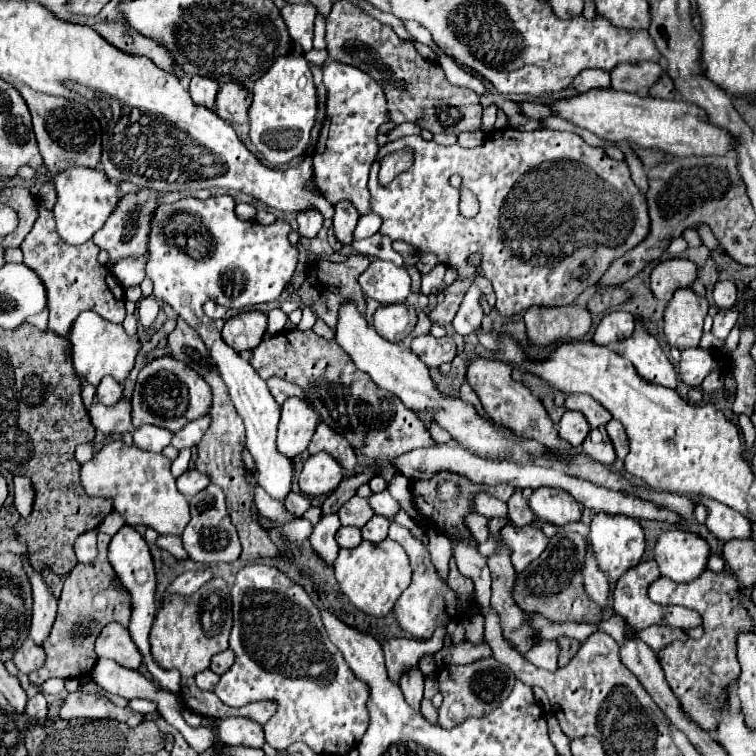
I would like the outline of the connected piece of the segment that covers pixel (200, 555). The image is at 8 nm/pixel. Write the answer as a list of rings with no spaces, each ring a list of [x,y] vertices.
[[[208,485],[198,495],[194,495],[190,499],[190,515],[192,515],[192,519],[182,533],[182,543],[192,561],[208,565],[208,563],[220,563],[220,561],[230,563],[240,557],[242,547],[238,541],[238,533],[236,533],[234,525],[230,523],[230,517],[226,511],[226,501],[224,501],[220,487]]]

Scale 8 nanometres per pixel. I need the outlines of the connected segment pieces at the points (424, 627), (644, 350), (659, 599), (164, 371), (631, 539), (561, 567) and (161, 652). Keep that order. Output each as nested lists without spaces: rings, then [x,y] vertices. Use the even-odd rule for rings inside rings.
[[[390,523],[388,537],[394,539],[394,541],[398,541],[404,547],[404,551],[410,557],[410,567],[412,567],[412,583],[398,597],[398,601],[396,601],[394,609],[392,609],[392,613],[396,615],[396,621],[400,623],[400,627],[404,631],[408,631],[412,637],[418,637],[418,639],[430,639],[436,627],[446,627],[450,621],[454,621],[454,617],[462,619],[462,617],[470,617],[472,613],[480,611],[478,609],[480,605],[476,601],[476,593],[470,593],[468,599],[460,599],[460,595],[456,591],[452,591],[440,579],[438,571],[434,569],[434,565],[430,561],[426,545],[420,539],[416,539],[406,527],[402,527],[398,523]],[[448,603],[450,603],[450,609],[448,609]]]
[[[636,319],[634,335],[618,343],[616,351],[626,359],[630,359],[632,365],[638,369],[638,373],[644,375],[644,379],[648,379],[650,383],[658,383],[672,389],[676,387],[678,379],[674,365],[668,361],[658,341],[650,333],[646,333],[640,319]]]
[[[704,571],[690,583],[674,583],[666,577],[658,577],[648,589],[652,601],[660,605],[682,605],[696,609],[702,617],[706,631],[702,639],[673,641],[660,651],[658,659],[674,695],[680,699],[690,719],[700,723],[700,727],[704,727],[706,731],[710,731],[710,727],[714,727],[714,723],[718,721],[718,691],[722,691],[722,687],[728,687],[730,681],[738,679],[740,663],[736,659],[736,633],[740,629],[752,629],[752,621],[738,599],[738,589],[738,581],[730,571]]]
[[[158,357],[146,363],[136,379],[136,387],[132,391],[132,423],[150,423],[176,433],[186,423],[206,415],[210,403],[212,389],[194,369],[174,357]],[[182,397],[186,397],[186,401]]]
[[[596,513],[592,519],[592,525],[590,525],[590,545],[592,545],[600,571],[610,575],[616,581],[624,571],[638,565],[638,561],[644,553],[644,531],[638,525],[638,521],[628,515]]]
[[[558,529],[550,545],[552,547],[546,547],[546,551],[534,563],[530,563],[530,567],[522,575],[518,575],[514,585],[514,601],[524,611],[540,613],[554,623],[564,623],[564,621],[600,623],[602,609],[588,599],[584,591],[584,581],[582,581],[582,567],[584,567],[586,549],[588,549],[586,537],[580,533]]]
[[[214,577],[210,583],[206,583],[206,589],[198,589],[192,595],[170,595],[164,599],[152,631],[150,631],[150,651],[154,661],[164,669],[178,669],[182,675],[180,683],[180,701],[186,709],[210,717],[210,719],[224,719],[224,717],[250,717],[258,723],[266,723],[270,715],[276,713],[274,701],[258,701],[250,703],[246,707],[228,707],[224,705],[214,693],[202,691],[196,687],[194,677],[196,673],[210,667],[210,661],[216,653],[222,653],[228,649],[228,637],[232,629],[232,605],[230,605],[230,591],[224,579]]]

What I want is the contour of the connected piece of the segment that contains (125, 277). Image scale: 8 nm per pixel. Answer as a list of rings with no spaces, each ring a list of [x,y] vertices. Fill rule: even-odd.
[[[146,255],[138,259],[122,259],[114,263],[112,271],[116,279],[122,283],[122,287],[130,287],[130,285],[138,285],[144,279],[144,265],[146,265]]]

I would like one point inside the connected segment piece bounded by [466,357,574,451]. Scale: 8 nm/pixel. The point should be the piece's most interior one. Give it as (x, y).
(507, 401)

